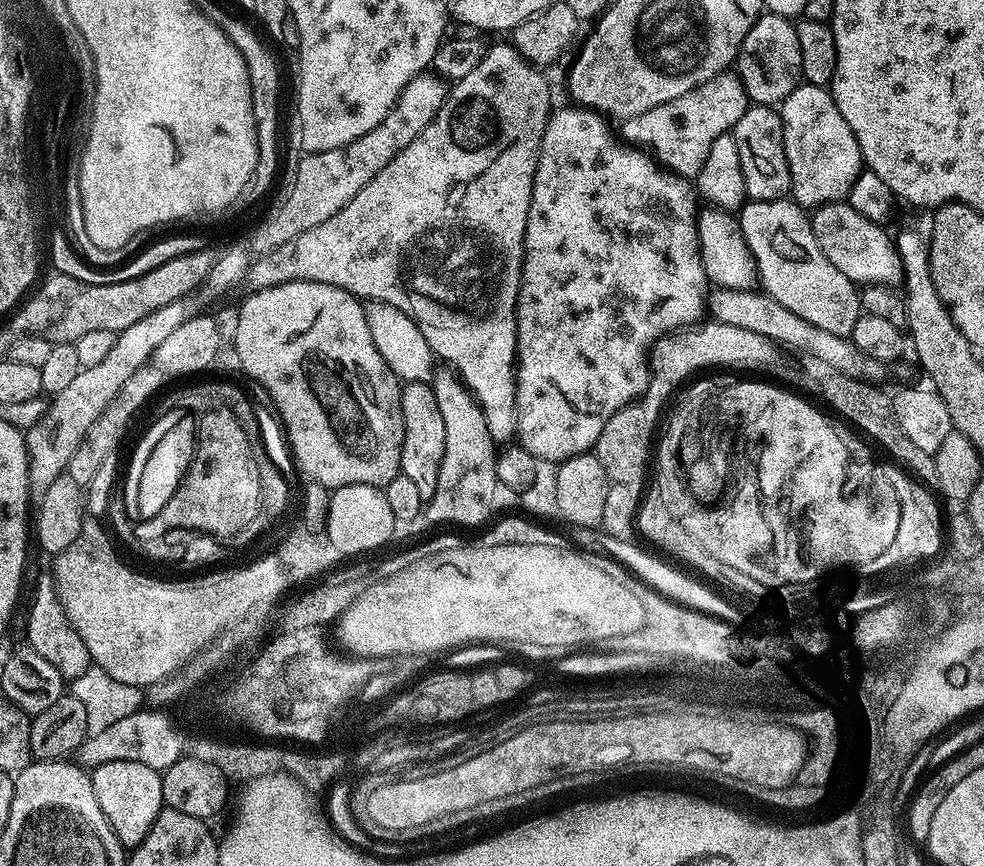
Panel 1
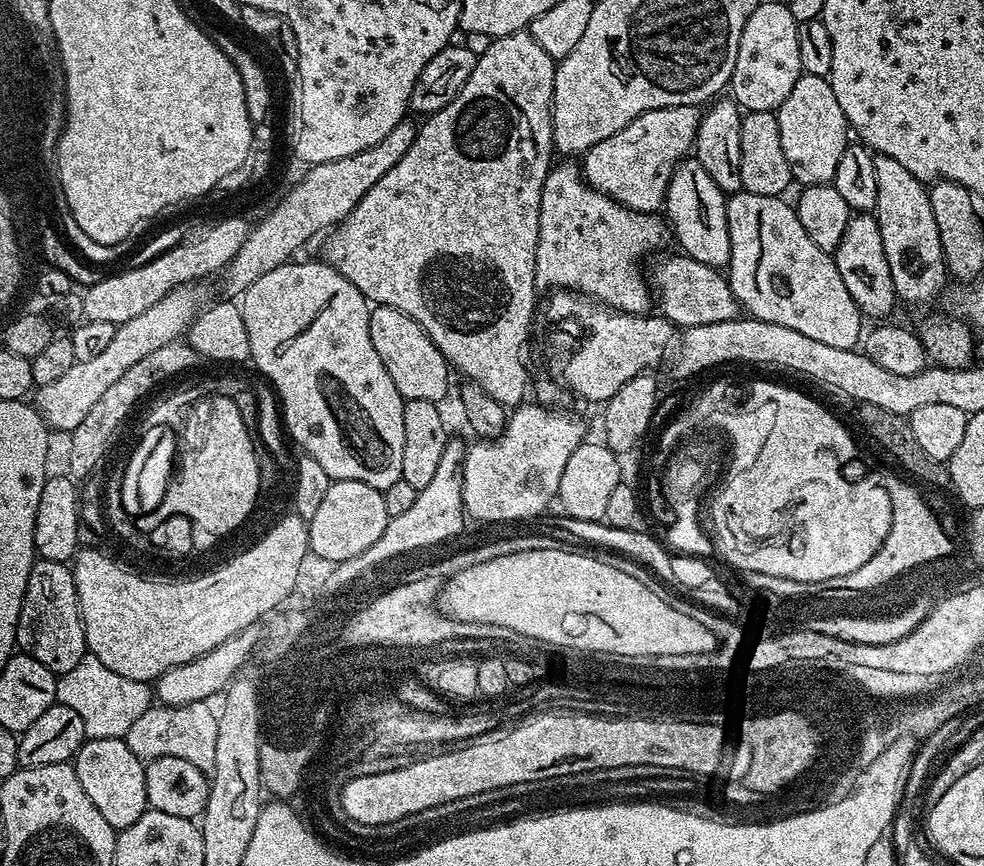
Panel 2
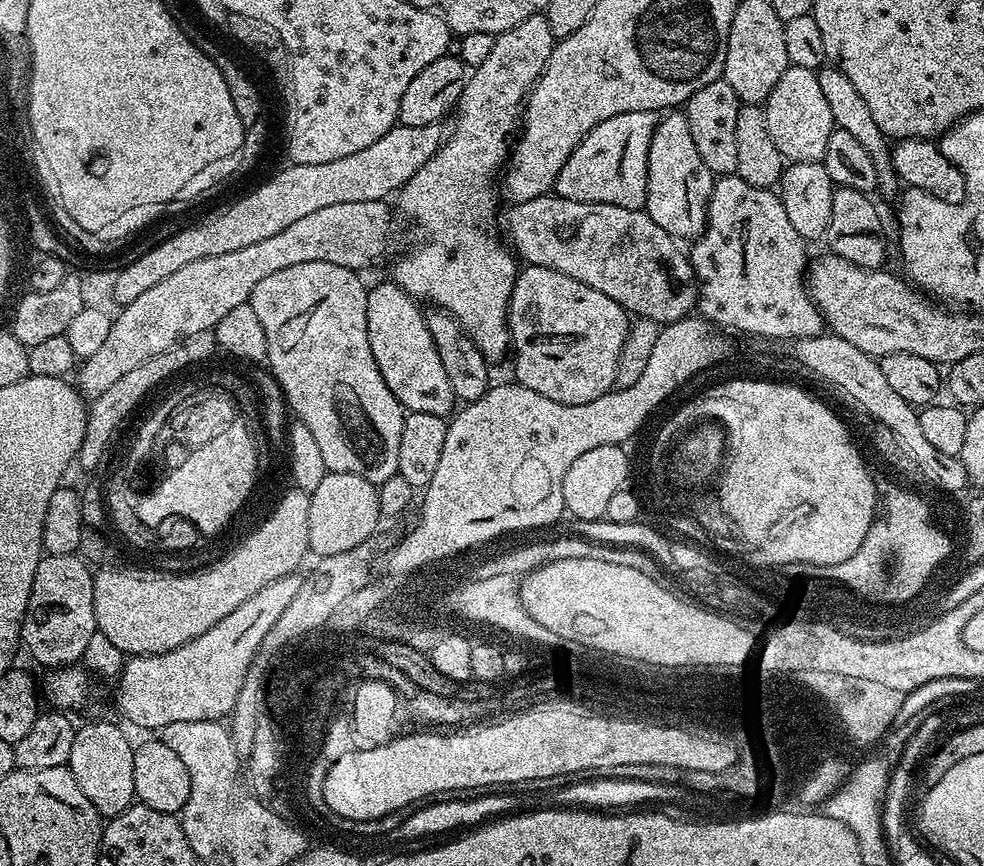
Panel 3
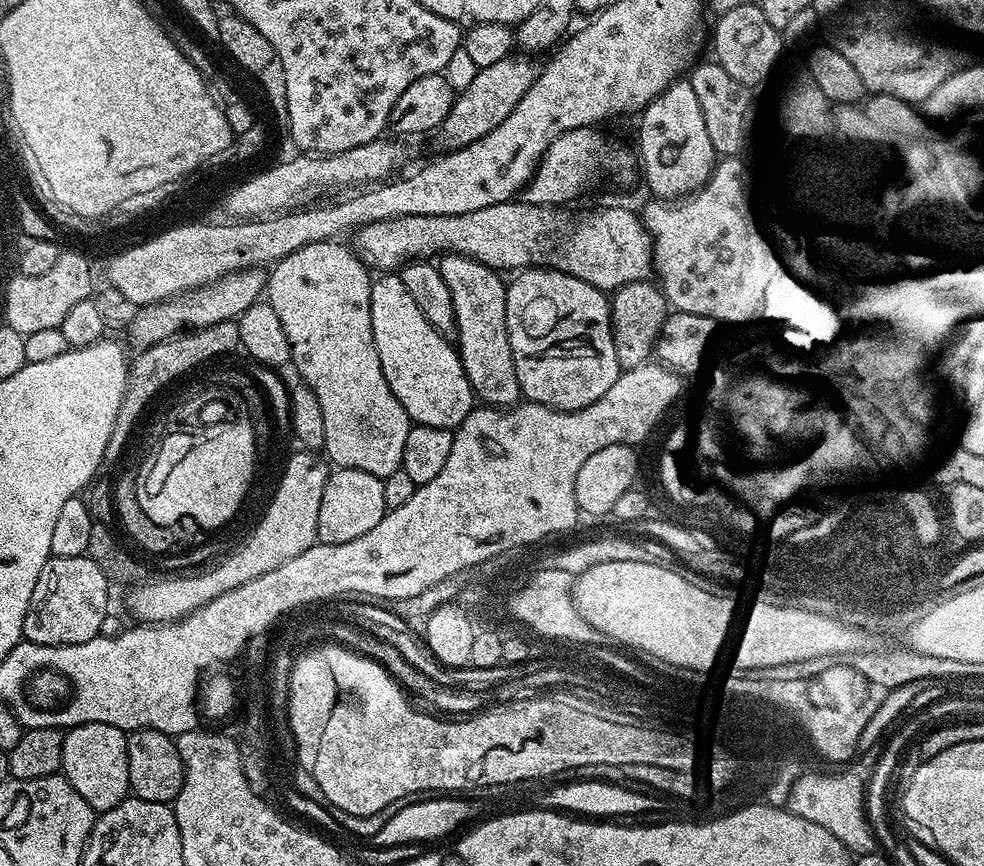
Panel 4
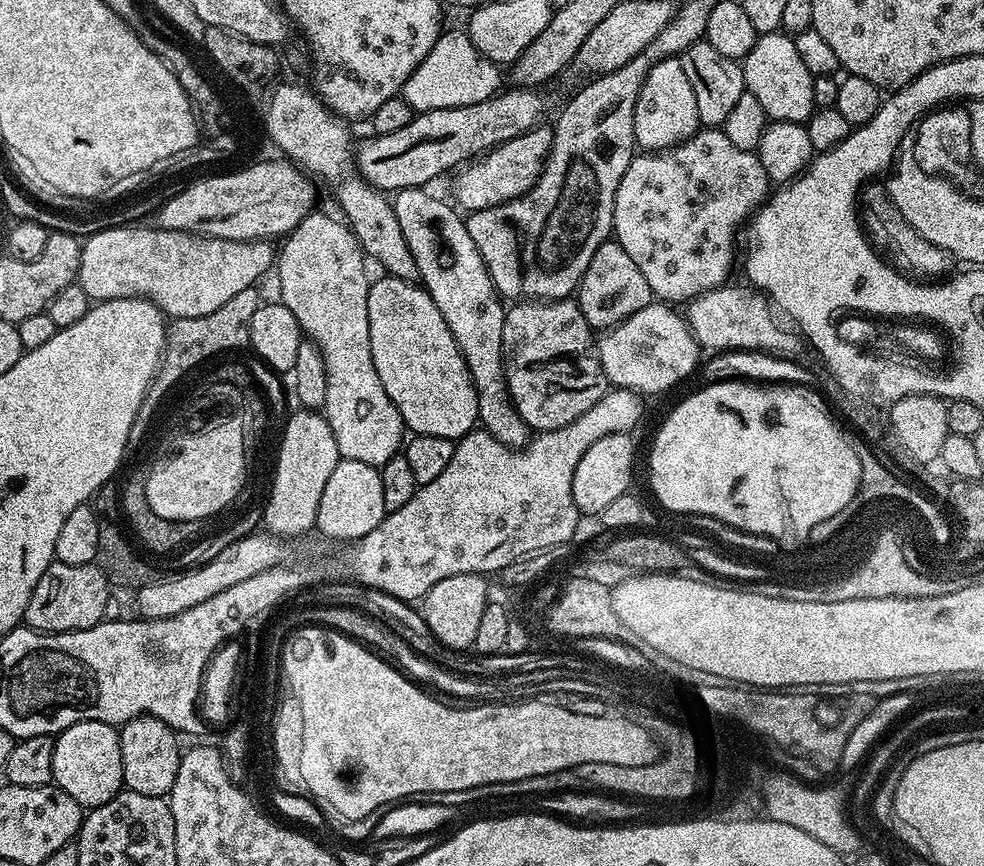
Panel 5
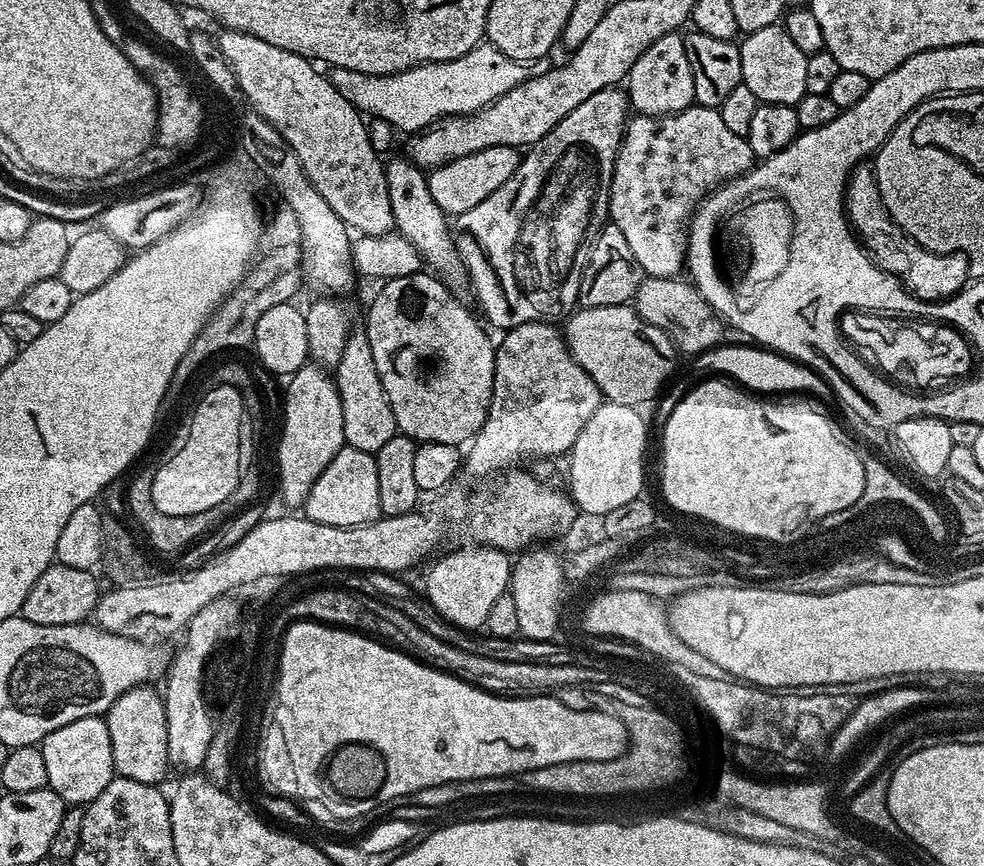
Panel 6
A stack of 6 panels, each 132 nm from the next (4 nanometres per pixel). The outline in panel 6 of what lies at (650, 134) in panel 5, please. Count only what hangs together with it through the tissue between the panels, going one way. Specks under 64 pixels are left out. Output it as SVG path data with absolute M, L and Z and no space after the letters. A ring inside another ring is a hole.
M679 31L650 42L638 54L638 62L628 71L626 95L631 111L642 116L669 116L693 107L694 74L690 74L690 58L686 58L684 36Z

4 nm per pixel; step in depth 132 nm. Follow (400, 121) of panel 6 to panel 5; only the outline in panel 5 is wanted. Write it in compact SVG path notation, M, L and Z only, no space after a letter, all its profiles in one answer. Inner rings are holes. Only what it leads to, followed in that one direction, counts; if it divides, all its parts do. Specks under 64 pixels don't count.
M441 31L434 50L422 58L422 62L404 83L402 97L413 113L430 110L446 110L454 106L474 106L474 102L486 102L501 91L501 65L482 55L470 42L467 31Z

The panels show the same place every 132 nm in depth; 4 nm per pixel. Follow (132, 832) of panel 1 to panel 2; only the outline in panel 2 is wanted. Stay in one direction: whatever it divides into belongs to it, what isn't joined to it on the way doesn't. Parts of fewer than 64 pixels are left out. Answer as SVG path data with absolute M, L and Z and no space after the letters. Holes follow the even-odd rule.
M118 737L85 739L83 746L76 751L74 767L78 774L78 782L82 782L82 790L86 790L86 795L94 802L94 806L98 806L98 814L102 814L102 818L106 818L106 822L110 822L112 828L128 828L134 822L138 822L138 818L142 818L144 812L149 811L144 765L145 761L139 760L125 740Z

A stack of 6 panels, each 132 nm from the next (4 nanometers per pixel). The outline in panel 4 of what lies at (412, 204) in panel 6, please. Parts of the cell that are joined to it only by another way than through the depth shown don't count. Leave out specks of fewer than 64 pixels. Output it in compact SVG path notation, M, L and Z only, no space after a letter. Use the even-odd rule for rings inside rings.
M456 253L443 255L438 267L454 304L456 349L473 395L489 407L511 407L521 395L505 334L505 281L495 269Z

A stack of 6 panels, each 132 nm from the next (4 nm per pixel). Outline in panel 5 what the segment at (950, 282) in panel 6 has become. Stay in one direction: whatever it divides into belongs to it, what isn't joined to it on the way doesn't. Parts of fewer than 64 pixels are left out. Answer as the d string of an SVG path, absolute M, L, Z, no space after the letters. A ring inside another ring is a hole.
M869 182L860 189L858 197L858 215L862 221L862 227L872 245L897 272L917 281L936 282L947 277L953 271L953 249L934 246L902 214L898 214L898 206L888 196L887 187L880 182Z

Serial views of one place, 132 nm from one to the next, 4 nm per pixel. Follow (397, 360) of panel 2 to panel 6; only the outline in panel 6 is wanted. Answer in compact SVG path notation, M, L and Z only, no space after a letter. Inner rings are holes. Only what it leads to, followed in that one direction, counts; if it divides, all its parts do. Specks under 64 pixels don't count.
M421 270L410 274L406 278L385 280L379 285L380 293L372 300L368 308L368 325L366 331L370 338L370 354L374 354L374 366L378 370L378 378L382 382L382 390L386 390L386 398L390 402L390 410L394 410L396 427L410 439L429 444L430 442L446 442L447 444L463 445L471 441L486 422L486 414L490 410L492 391L494 390L494 366L496 365L496 350L494 340L484 333L485 325L468 310L461 297L452 292L431 271Z

